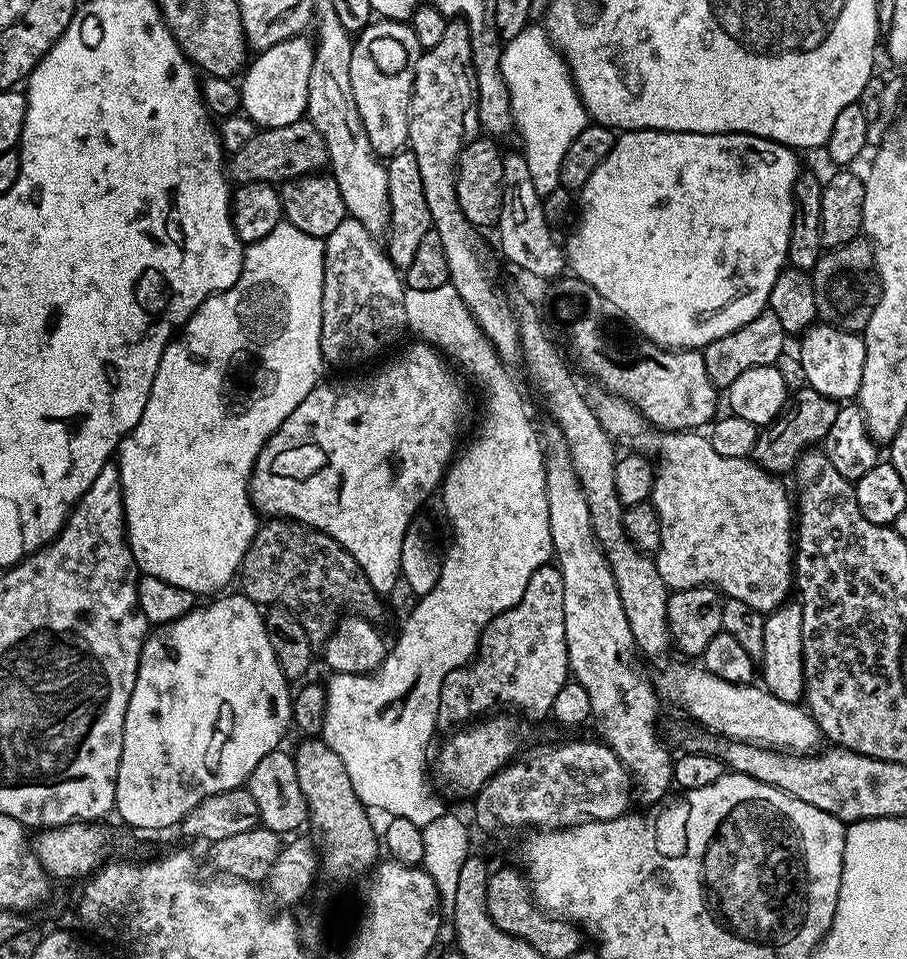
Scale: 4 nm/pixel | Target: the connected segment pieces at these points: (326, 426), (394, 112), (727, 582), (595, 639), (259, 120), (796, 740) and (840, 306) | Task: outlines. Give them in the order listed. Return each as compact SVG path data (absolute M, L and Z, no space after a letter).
M412 343L416 344L410 345L397 360L390 361L381 372L376 372L373 376L364 376L361 380L348 380L345 384L321 382L314 390L310 390L310 394L306 394L306 398L302 398L302 406L298 406L298 410L294 410L294 414L290 414L290 418L286 418L286 422L282 422L282 426L278 430L274 430L274 434L268 439L266 446L262 446L252 471L250 485L252 504L257 513L268 518L296 520L299 524L306 524L309 528L316 528L330 538L334 538L334 542L341 544L352 555L354 562L358 562L358 566L362 566L370 586L377 594L392 592L396 588L396 583L398 585L401 583L402 538L406 538L406 530L410 526L410 522L418 515L416 507L423 500L430 499L435 492L437 495L438 489L461 447L460 431L464 428L464 419L472 412L472 404L468 401L468 388L464 385L465 377L459 371L454 370L444 353L433 348L431 344Z
M380 18L375 22L369 22L353 39L350 54L350 82L354 90L354 102L358 102L358 114L362 114L362 126L366 126L370 146L374 146L377 156L381 158L391 158L396 153L405 151L408 142L408 111L412 101L412 83L416 77L421 51L411 23L399 20Z
M601 391L599 393L600 397L597 400L593 399L591 401L592 409L594 410L594 414L598 418L598 422L602 422L602 430L606 430L606 434L617 444L621 449L631 450L633 452L643 452L645 454L653 454L652 452L657 452L660 455L660 464L658 460L658 467L654 472L654 479L652 481L652 494L650 497L650 503L653 508L655 508L656 513L658 514L658 518L660 519L660 525L662 526L662 542L660 543L660 549L656 553L654 553L654 559L656 562L656 569L658 570L658 574L662 574L662 582L666 582L666 586L670 590L679 590L682 588L698 588L701 586L711 586L717 590L719 590L727 599L737 600L738 602L746 602L746 606L754 606L754 610L758 610L759 612L763 612L765 614L772 612L775 608L779 608L781 604L785 603L789 599L788 591L791 593L794 588L794 500L788 497L788 492L784 489L784 484L779 475L770 473L765 470L765 468L760 467L759 464L756 463L755 460L743 456L742 458L726 458L722 454L718 454L718 450L714 450L714 446L712 445L711 439L707 435L701 434L696 430L689 430L687 432L667 432L667 431L656 431L653 428L653 425L649 424L647 420L644 419L642 413L635 407L635 405L631 404L628 400L623 400L621 396L613 396L611 392Z
M548 422L548 425L542 428L542 447L552 551L562 574L562 606L566 610L566 646L571 675L579 684L586 686L586 694L590 694L592 720L604 731L603 743L612 748L616 757L628 767L628 773L632 776L639 795L641 792L648 800L660 800L667 794L668 788L673 787L674 756L673 753L668 753L669 745L664 745L656 733L656 715L660 712L661 704L657 689L632 665L634 645L630 622L626 622L626 610L622 610L622 598L618 598L614 574L594 532L594 522L590 520L590 506L586 504L586 494L578 482L578 474L574 470L574 462L566 446L566 438L555 423Z
M304 34L295 36L259 53L247 65L239 81L243 115L248 116L261 129L290 126L290 122L298 122L308 111L310 70L314 66L315 49L313 41L308 41L306 37Z
M680 664L677 668L666 669L657 680L654 680L654 684L659 695L665 701L668 699L670 703L677 704L684 711L689 712L694 719L700 720L696 722L701 729L717 736L750 742L751 744L762 744L766 748L778 748L781 752L797 754L812 754L821 747L820 728L814 722L812 713L801 707L799 703L791 704L782 698L778 698L759 683L735 684L734 682L722 682L722 678L714 678L714 674L707 672L703 666L691 668L688 664Z
M857 238L851 240L849 244L827 249L810 273L812 288L816 292L817 313L827 323L834 324L845 332L863 333L866 322L870 322L870 314L874 314L874 306L878 306L880 292L864 294L860 290L860 278L875 268L874 250L867 239Z

